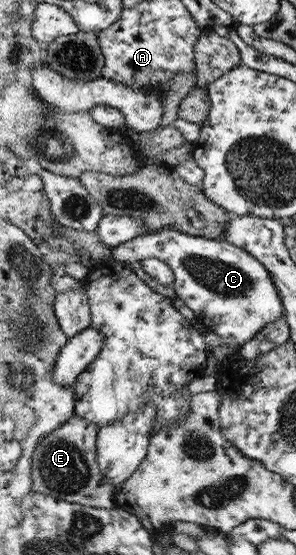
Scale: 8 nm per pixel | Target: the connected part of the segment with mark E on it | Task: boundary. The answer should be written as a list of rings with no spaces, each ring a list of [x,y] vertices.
[[[75,414],[69,419],[69,422],[61,425],[51,434],[45,435],[41,439],[40,445],[36,448],[34,456],[34,491],[94,508],[117,508],[119,506],[117,501],[118,488],[104,473],[100,465],[98,452],[100,429],[100,426],[93,421]]]

